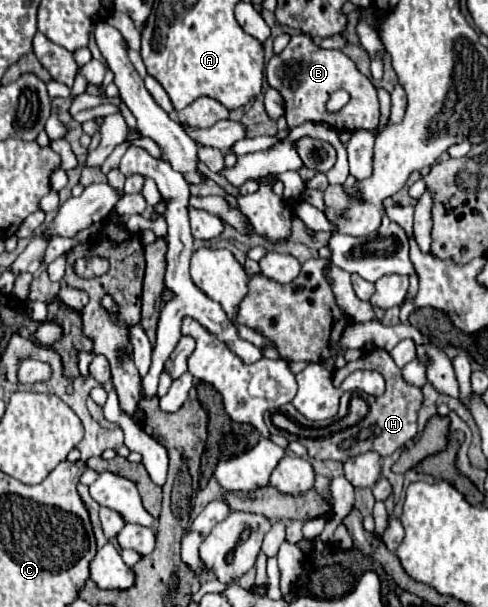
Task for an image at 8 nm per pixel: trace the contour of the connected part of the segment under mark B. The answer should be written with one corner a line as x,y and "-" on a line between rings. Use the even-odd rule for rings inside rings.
295,34
291,42
281,54
273,54
273,58
265,66
267,86
275,88
285,100
285,118
289,128
301,122
327,122
335,130
373,130
379,124
379,100
377,90
369,78
365,78
351,58
347,58
341,50
327,50
313,42
309,34
-
335,90
347,90
351,100
341,108
339,116
329,116
325,110
327,98

